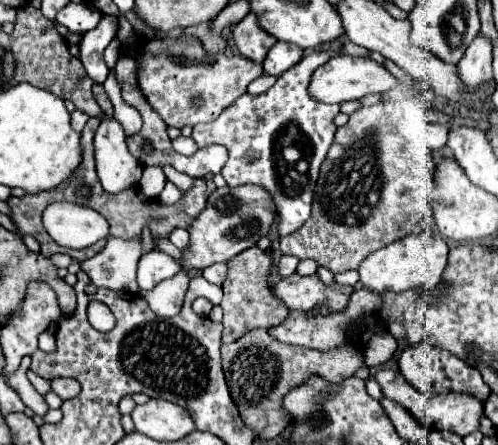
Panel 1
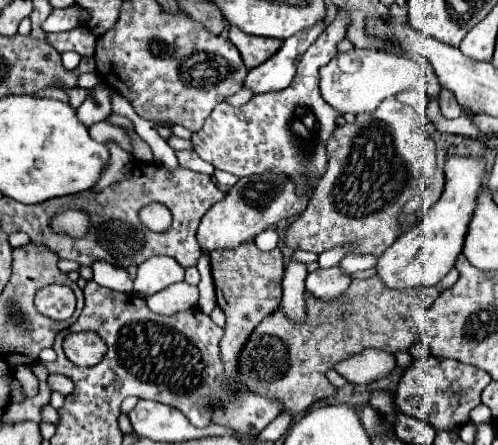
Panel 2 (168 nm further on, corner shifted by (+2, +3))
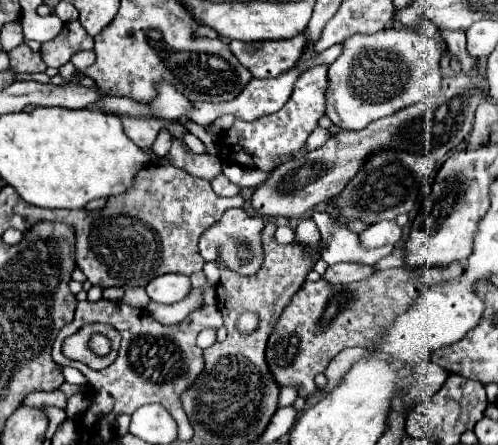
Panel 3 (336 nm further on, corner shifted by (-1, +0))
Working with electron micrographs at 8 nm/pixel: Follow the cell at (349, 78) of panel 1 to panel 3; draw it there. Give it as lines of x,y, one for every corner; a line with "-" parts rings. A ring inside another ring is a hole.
385,28
375,34
353,34
343,42
341,56
329,66
329,88
327,88
327,110
329,120
341,130
359,132
371,122
391,116
401,108
421,102
427,96
433,96
441,88
441,56
449,52
447,44
425,36
417,28

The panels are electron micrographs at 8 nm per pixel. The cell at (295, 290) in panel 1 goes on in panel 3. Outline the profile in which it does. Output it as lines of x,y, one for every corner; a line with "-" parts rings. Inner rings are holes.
339,262
339,264
329,266
323,278
331,284
351,284
351,282
359,282
363,278
369,278
375,270
377,270
375,266
367,266
367,264

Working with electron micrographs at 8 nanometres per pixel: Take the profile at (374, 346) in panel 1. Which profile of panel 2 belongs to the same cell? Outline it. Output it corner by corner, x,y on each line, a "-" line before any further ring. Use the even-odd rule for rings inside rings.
368,349
362,355
356,355
334,369
352,383
372,383
380,377
386,377
396,367
392,353
384,349

